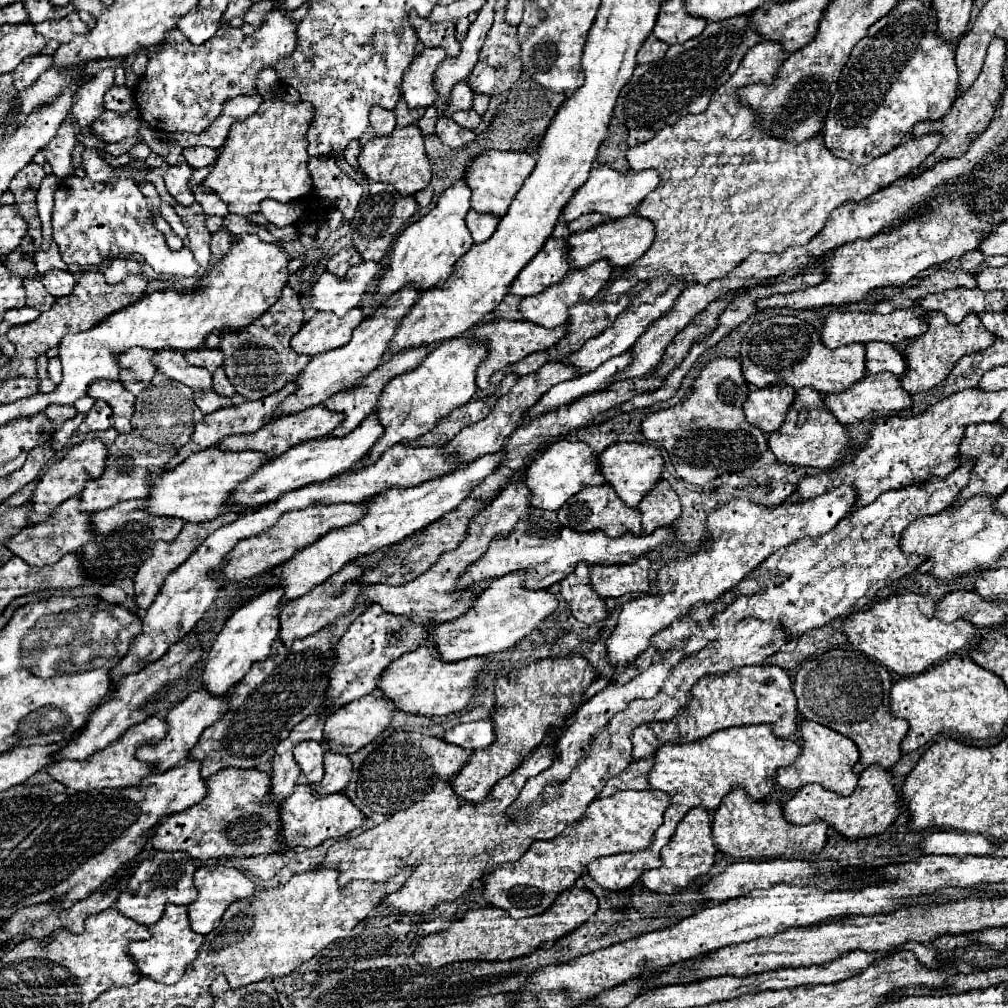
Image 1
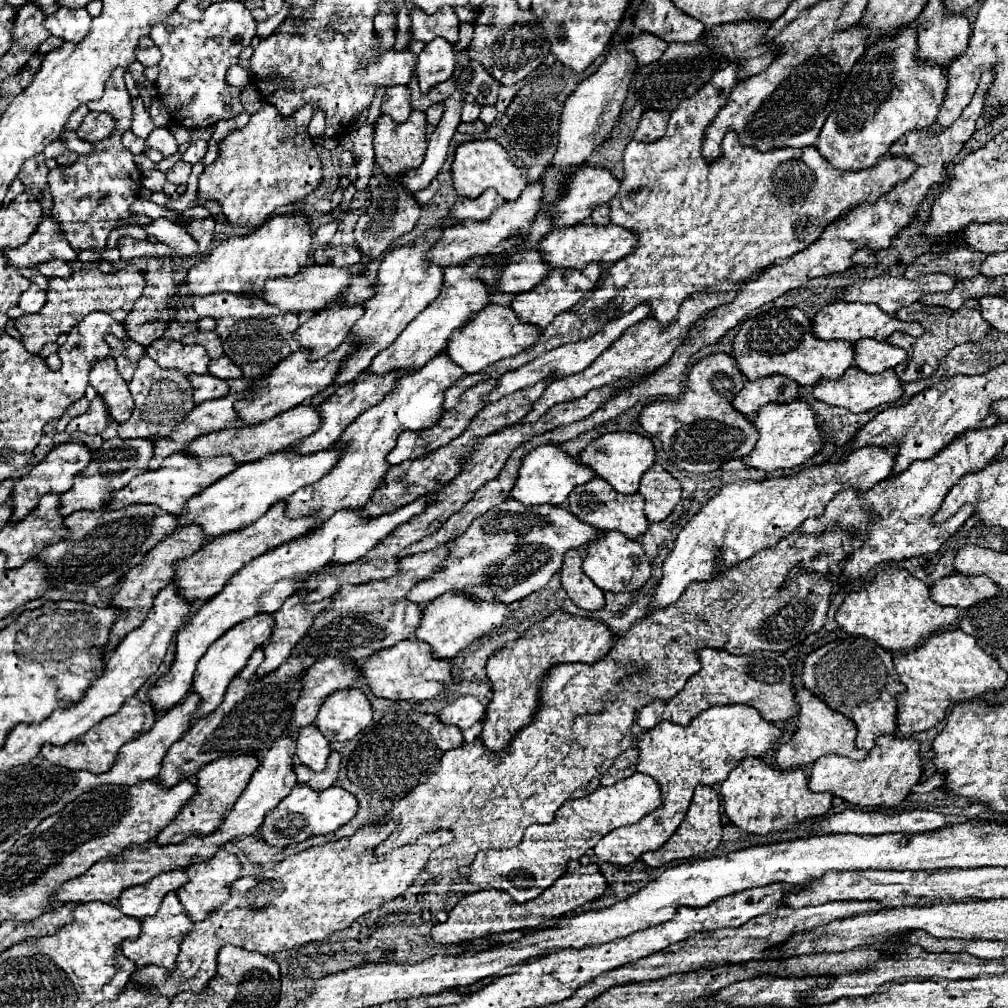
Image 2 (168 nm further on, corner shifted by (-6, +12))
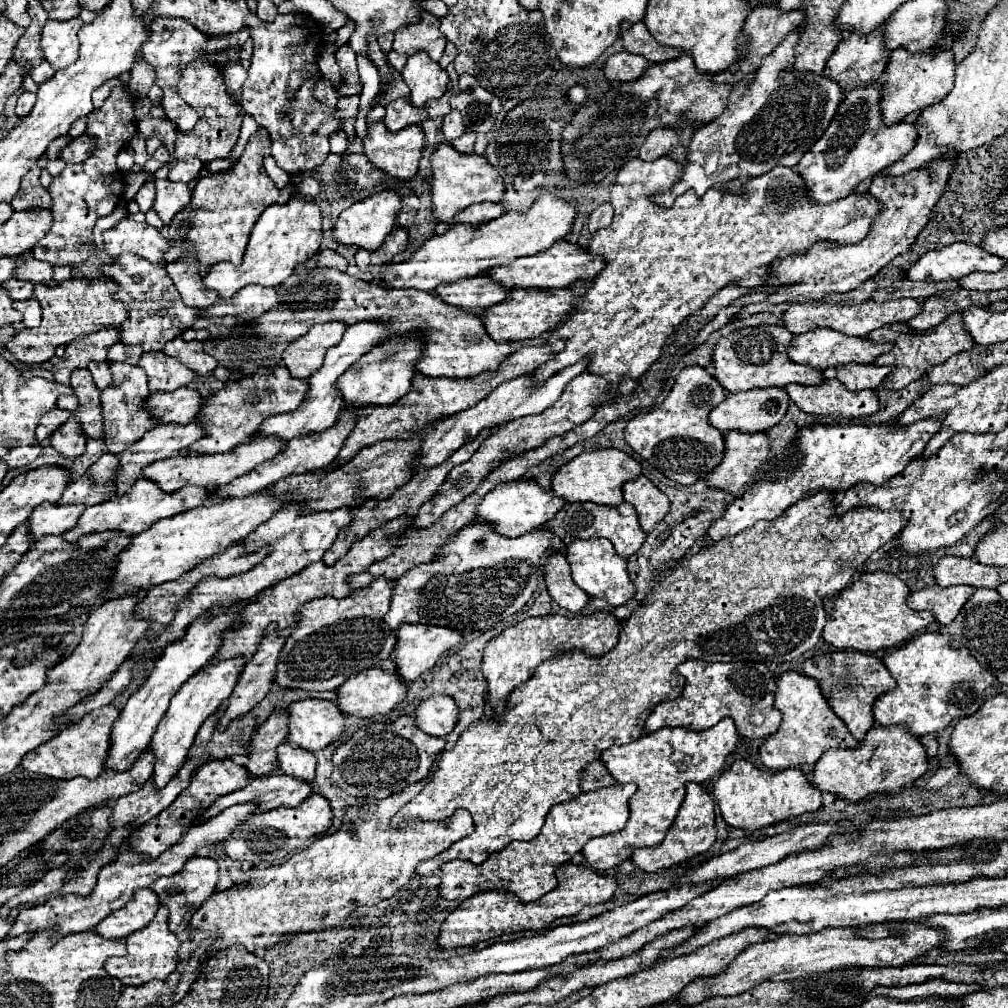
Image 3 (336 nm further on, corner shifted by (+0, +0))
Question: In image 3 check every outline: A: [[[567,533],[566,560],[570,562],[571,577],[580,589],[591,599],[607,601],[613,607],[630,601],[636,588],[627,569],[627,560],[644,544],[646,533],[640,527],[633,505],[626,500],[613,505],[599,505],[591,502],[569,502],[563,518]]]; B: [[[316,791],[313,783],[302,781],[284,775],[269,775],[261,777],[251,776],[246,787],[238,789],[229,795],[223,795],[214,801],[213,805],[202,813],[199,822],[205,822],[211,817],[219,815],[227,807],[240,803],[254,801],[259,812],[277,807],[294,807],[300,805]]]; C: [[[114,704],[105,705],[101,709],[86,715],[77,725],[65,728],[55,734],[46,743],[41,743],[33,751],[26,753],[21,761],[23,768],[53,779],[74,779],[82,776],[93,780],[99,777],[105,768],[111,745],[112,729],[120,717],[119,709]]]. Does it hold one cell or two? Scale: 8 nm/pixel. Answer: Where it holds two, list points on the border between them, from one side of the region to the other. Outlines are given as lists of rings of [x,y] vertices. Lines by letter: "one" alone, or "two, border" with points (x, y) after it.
A: two, border (570, 539), (605, 537), (613, 548), (627, 559)
B: one
C: one

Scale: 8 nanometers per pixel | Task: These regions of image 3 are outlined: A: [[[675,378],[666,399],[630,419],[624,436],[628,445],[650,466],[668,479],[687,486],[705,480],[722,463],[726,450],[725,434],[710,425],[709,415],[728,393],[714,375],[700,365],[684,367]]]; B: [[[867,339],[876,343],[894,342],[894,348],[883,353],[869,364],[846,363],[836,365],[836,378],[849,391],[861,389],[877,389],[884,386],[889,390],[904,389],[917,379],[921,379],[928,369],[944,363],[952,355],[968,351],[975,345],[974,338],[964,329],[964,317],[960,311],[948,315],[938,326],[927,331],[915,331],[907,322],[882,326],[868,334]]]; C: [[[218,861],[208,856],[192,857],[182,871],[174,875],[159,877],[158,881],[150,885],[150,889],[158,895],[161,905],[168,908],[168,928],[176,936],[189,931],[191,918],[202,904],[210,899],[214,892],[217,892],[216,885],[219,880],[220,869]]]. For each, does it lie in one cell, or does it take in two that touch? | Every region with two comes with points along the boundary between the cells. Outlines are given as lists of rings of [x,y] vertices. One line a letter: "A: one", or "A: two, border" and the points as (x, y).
A: one
B: two, border (872, 363), (878, 365), (890, 364), (892, 366), (892, 369), (881, 381), (881, 385)
C: one

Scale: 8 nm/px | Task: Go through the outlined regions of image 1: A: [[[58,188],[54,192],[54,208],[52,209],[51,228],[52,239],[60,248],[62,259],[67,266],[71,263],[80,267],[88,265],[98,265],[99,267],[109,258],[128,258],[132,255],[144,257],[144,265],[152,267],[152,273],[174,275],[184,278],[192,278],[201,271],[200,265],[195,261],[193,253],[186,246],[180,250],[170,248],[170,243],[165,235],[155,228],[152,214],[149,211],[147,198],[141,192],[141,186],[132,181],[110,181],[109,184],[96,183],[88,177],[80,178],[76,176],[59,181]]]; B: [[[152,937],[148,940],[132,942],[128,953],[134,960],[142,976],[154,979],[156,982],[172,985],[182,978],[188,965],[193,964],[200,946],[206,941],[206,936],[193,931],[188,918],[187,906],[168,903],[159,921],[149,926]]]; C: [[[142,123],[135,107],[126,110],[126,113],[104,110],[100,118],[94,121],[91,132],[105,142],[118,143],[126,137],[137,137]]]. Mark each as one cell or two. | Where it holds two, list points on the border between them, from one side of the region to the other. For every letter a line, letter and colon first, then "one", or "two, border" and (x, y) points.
A: one
B: one
C: one

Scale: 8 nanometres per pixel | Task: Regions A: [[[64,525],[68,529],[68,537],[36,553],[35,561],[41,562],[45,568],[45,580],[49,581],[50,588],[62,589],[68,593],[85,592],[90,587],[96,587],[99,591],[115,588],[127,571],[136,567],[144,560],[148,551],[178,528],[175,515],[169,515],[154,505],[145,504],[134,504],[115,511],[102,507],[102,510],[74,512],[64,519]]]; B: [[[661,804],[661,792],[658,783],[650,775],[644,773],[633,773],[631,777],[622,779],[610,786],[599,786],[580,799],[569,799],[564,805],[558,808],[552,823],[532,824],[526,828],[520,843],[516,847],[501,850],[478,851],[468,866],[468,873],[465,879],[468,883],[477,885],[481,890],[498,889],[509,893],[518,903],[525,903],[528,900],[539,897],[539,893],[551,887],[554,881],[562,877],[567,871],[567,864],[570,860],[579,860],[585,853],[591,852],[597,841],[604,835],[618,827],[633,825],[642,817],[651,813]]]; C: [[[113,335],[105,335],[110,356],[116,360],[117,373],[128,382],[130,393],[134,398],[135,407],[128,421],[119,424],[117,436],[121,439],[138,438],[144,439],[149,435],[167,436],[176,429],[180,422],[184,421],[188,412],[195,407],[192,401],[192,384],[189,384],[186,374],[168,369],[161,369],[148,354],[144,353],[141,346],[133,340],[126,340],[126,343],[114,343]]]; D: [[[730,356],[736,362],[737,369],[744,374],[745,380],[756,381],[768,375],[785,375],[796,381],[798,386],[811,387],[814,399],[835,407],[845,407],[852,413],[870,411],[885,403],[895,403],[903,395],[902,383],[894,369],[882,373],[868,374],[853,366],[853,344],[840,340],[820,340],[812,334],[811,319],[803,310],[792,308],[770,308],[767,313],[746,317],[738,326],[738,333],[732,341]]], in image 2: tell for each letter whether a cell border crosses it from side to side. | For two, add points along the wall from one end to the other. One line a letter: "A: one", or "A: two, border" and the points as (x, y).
A: one
B: one
C: two, border (144, 353), (138, 359), (129, 382)
D: two, border (853, 367), (850, 366), (836, 378), (822, 378), (811, 388)

